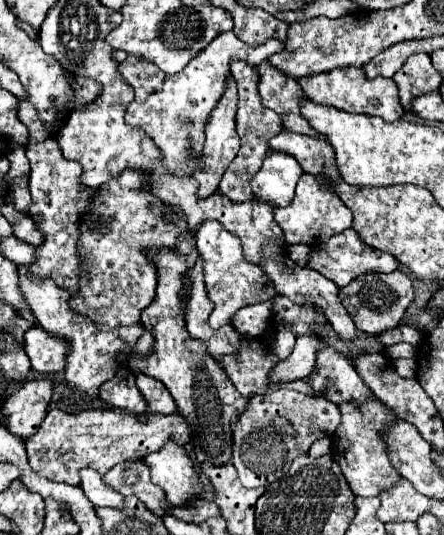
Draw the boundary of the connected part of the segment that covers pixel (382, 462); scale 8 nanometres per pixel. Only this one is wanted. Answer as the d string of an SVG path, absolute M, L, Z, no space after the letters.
M343 403L341 407L341 425L333 433L333 459L339 463L353 495L359 497L375 497L379 491L391 487L399 473L389 463L385 443L381 439L381 429L385 423L393 419L393 411L383 403L371 403L371 407L351 407L351 403Z

